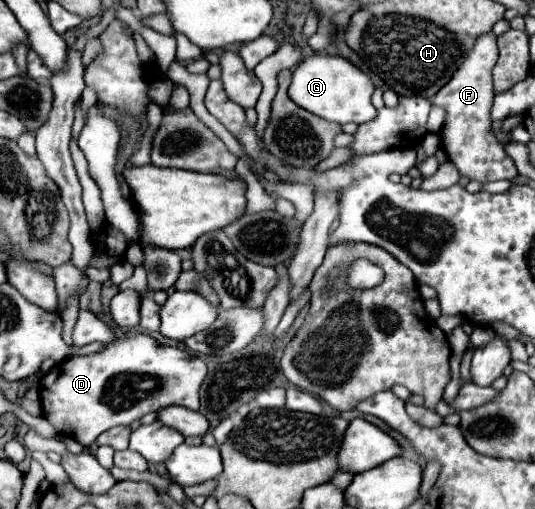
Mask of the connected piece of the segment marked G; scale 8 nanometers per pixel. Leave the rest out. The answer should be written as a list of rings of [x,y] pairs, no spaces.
[[[312,53],[310,57],[302,59],[294,69],[288,95],[296,105],[308,109],[310,113],[326,121],[338,125],[342,123],[360,125],[362,121],[370,121],[372,117],[376,117],[376,109],[372,105],[372,91],[374,91],[372,79],[356,65],[352,65],[348,59],[340,55]]]

